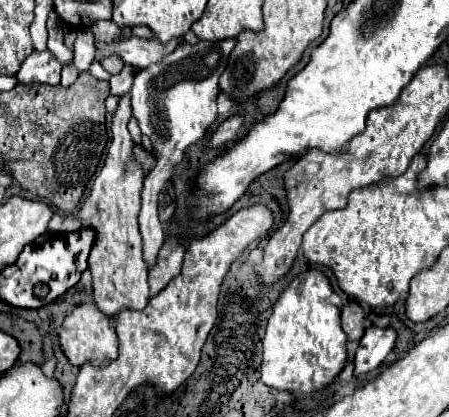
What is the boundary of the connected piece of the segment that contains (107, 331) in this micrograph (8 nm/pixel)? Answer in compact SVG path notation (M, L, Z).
M84 303L74 307L70 315L66 315L60 333L58 333L60 349L70 365L80 367L84 363L92 363L94 367L102 367L106 361L116 359L118 355L118 337L114 331L114 321L98 311L94 303Z

